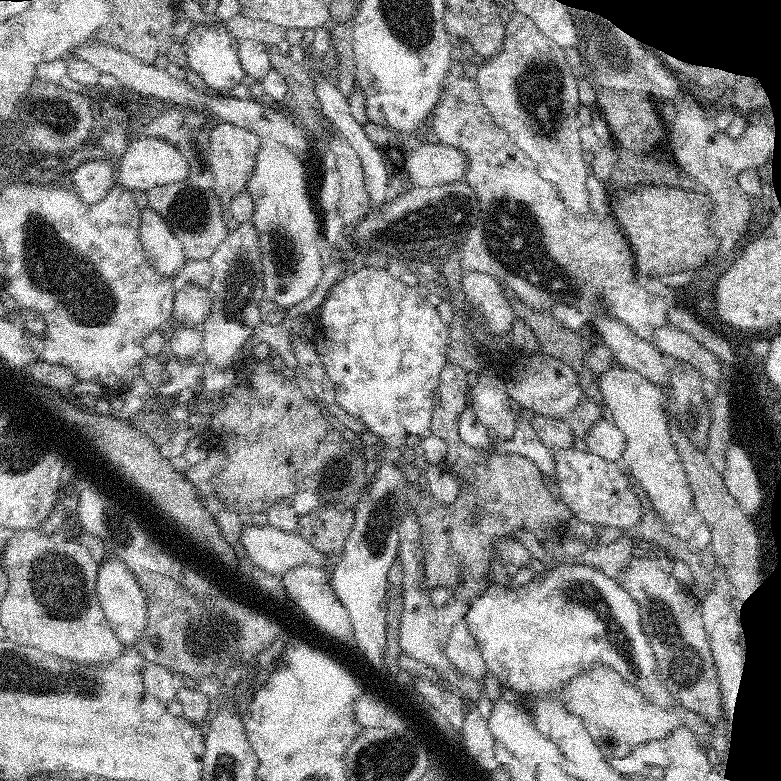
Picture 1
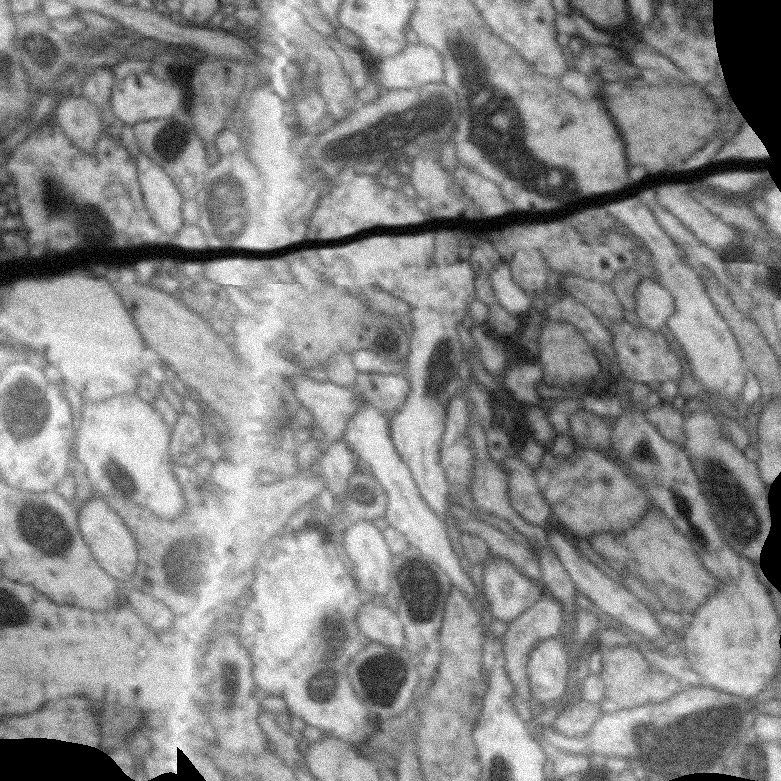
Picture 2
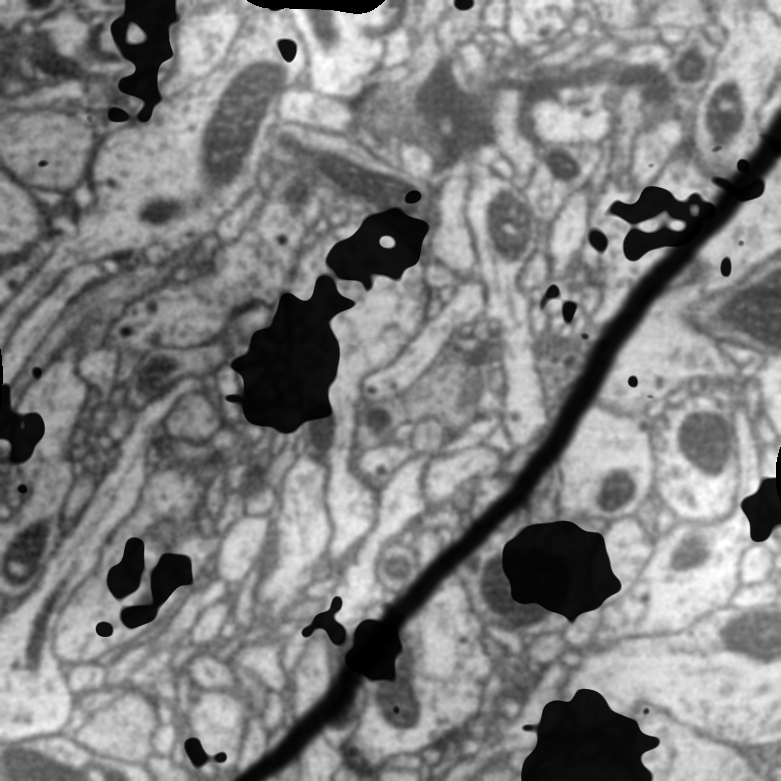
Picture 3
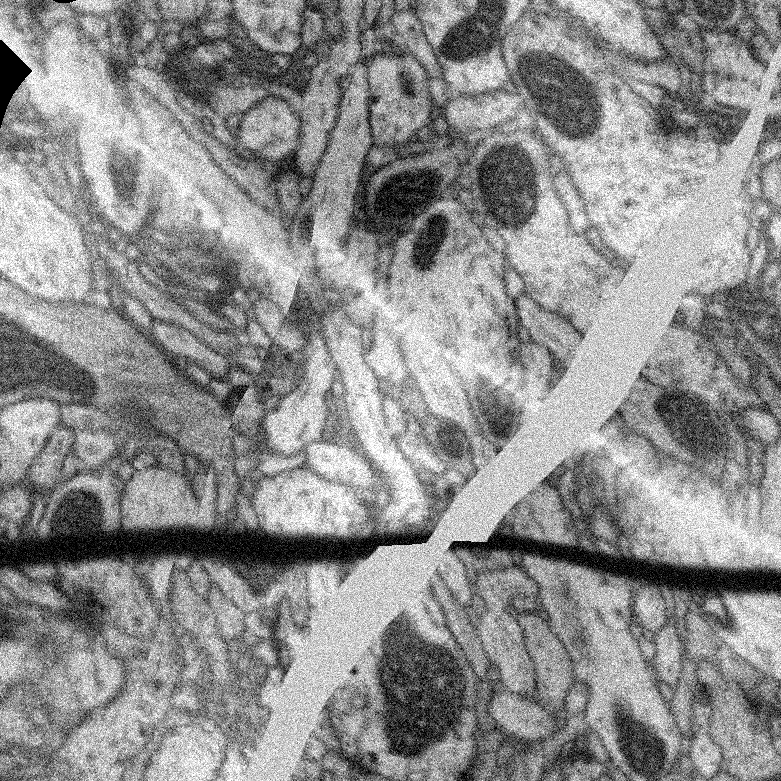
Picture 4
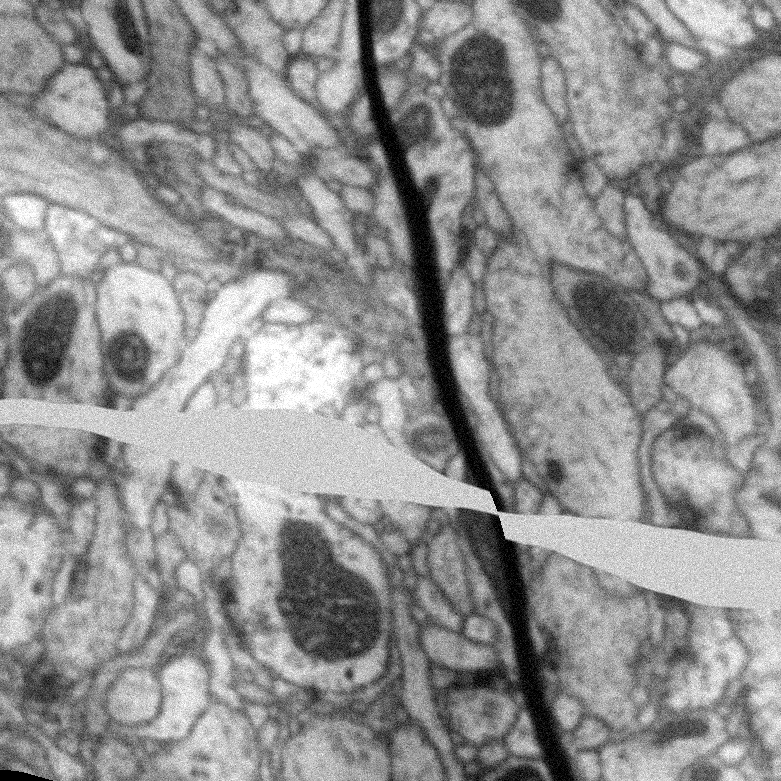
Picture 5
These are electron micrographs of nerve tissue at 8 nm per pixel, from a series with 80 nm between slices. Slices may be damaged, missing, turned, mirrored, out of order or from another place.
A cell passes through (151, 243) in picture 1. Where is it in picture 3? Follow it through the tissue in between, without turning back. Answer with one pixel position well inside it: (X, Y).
(564, 235)

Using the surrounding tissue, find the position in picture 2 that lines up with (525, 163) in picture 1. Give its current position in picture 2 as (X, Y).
(505, 55)

